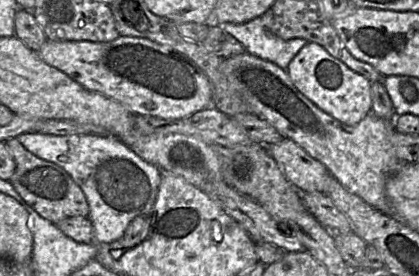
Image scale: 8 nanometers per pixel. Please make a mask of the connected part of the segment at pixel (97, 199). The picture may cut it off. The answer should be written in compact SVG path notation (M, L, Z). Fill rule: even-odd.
M25 133L17 139L35 156L62 167L82 189L98 244L119 240L135 217L151 215L161 183L161 170L139 157L120 139L43 133Z

